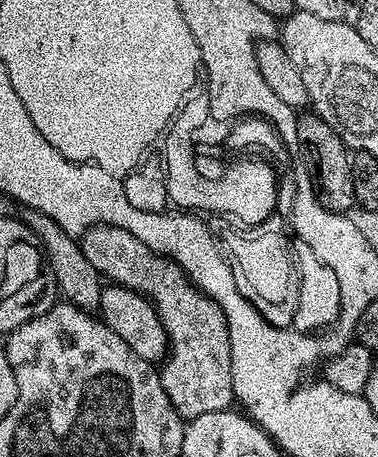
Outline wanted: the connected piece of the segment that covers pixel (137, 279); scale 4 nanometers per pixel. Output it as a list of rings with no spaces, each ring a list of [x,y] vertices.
[[[154,255],[151,259],[103,259],[99,262],[99,274],[104,280],[120,287],[127,287],[143,295],[155,307],[157,317],[167,334],[167,354],[158,368],[159,380],[173,405],[173,409],[184,421],[201,417],[201,413],[217,413],[228,410],[235,399],[233,389],[233,355],[231,339],[233,332],[227,327],[223,308],[192,285],[187,275],[170,259]]]

